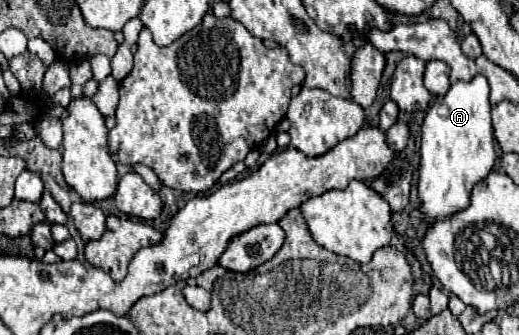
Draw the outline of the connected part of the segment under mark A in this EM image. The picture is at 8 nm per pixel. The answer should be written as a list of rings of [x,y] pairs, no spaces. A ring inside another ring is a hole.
[[[484,75],[472,81],[456,81],[426,113],[420,145],[420,209],[428,221],[448,217],[468,207],[474,183],[488,177],[494,167],[494,131],[490,115],[490,87]]]

